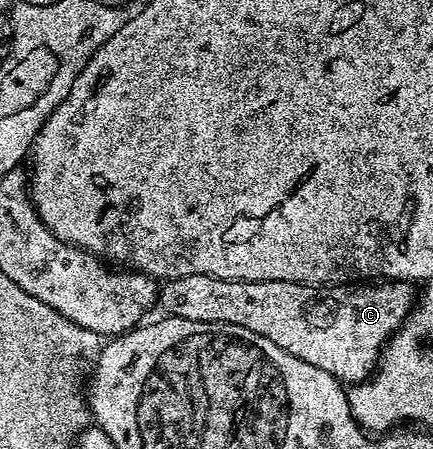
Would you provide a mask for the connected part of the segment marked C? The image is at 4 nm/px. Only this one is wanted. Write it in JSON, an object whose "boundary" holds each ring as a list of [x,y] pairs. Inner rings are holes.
{"boundary":[[[197,274],[169,279],[160,290],[160,306],[169,317],[212,324],[236,324],[272,340],[276,348],[284,348],[296,360],[324,368],[343,384],[362,384],[378,370],[387,349],[386,341],[403,329],[416,305],[415,287],[408,282],[382,280],[377,284],[343,284],[341,286],[305,286],[299,282],[229,282],[211,274]]]}

